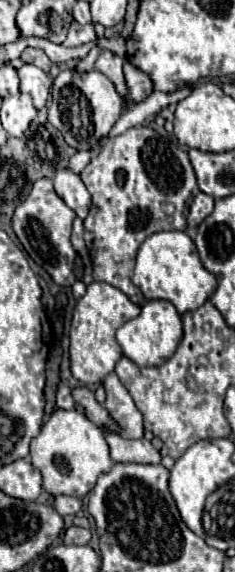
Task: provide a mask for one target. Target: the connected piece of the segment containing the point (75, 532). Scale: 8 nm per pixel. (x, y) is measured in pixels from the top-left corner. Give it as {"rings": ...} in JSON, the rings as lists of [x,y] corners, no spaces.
{"rings":[[[76,525],[64,529],[62,543],[70,543],[70,545],[86,545],[88,541],[90,541],[90,529],[76,527]]]}

